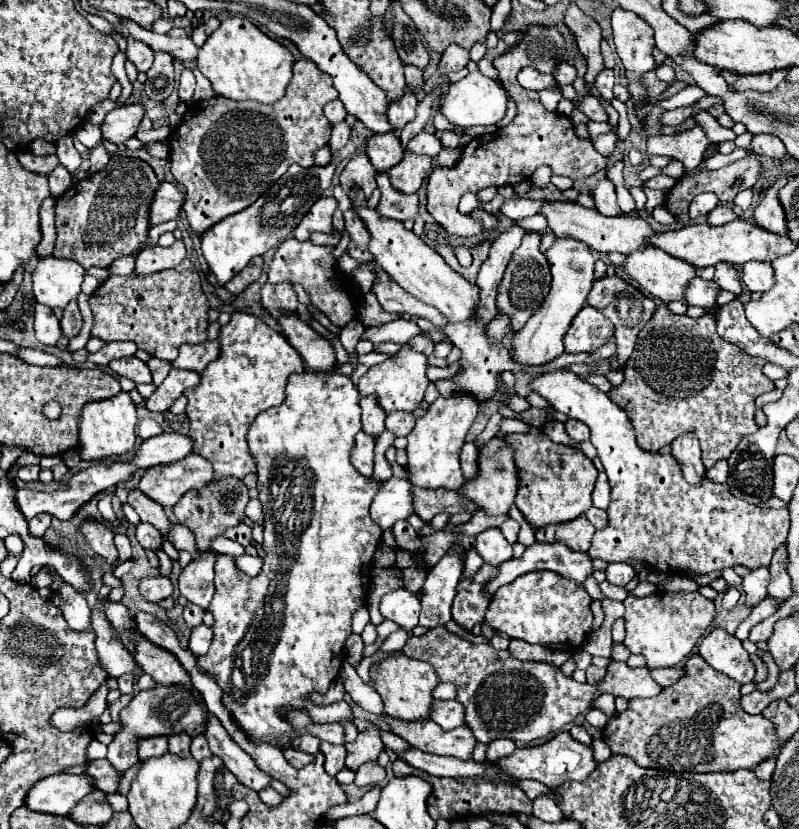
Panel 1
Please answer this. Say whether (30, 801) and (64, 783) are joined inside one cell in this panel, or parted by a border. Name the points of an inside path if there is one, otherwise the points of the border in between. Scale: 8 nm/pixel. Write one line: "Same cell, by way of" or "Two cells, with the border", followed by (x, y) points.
Same cell, by way of (47, 789)

